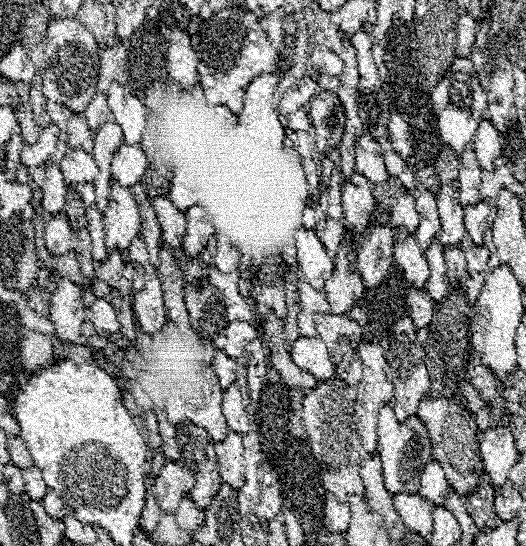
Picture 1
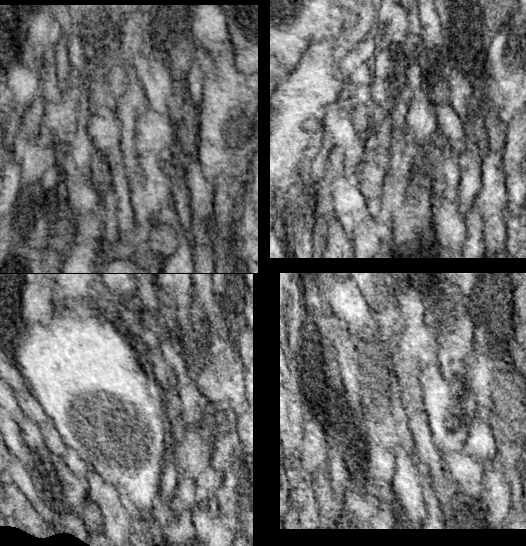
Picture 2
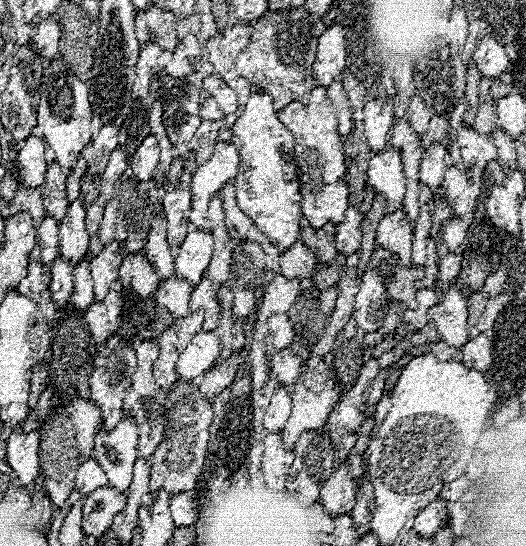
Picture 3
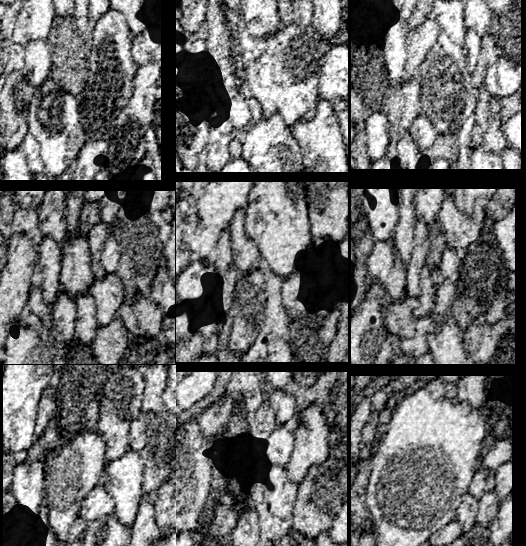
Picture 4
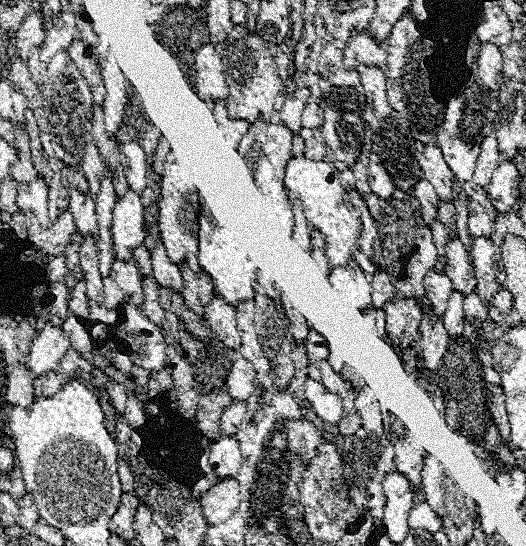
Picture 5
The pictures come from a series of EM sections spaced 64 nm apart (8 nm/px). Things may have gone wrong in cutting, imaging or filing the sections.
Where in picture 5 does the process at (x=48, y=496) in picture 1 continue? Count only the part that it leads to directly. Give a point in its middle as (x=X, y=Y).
(x=51, y=535)

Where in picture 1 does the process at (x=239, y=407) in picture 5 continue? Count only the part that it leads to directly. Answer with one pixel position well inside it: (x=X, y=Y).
(x=225, y=368)

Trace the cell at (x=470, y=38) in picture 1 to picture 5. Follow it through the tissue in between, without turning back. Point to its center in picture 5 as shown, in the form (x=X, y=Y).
(x=490, y=62)

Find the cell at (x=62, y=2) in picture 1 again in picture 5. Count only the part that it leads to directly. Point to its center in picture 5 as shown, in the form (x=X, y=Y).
(x=60, y=30)

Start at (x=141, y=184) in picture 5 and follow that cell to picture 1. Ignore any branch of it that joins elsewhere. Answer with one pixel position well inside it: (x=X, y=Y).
(x=129, y=112)

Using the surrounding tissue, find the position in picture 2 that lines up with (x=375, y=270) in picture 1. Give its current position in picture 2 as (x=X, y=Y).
(x=408, y=216)

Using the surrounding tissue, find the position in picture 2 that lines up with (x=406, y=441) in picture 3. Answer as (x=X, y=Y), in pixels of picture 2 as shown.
(x=126, y=420)

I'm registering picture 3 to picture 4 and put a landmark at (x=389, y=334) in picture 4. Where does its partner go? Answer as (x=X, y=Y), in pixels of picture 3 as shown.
(x=394, y=310)

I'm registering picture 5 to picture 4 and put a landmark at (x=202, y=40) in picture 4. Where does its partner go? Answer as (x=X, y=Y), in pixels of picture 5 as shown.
(x=325, y=38)

